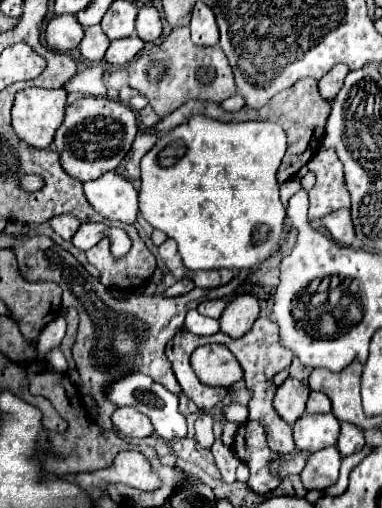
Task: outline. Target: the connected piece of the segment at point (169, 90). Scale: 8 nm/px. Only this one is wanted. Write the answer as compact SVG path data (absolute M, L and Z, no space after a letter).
M174 27L172 33L152 53L140 55L130 65L130 87L140 91L152 105L152 109L166 117L184 105L188 99L210 99L222 103L236 95L234 75L224 51L218 45L196 47L190 41L188 27Z

